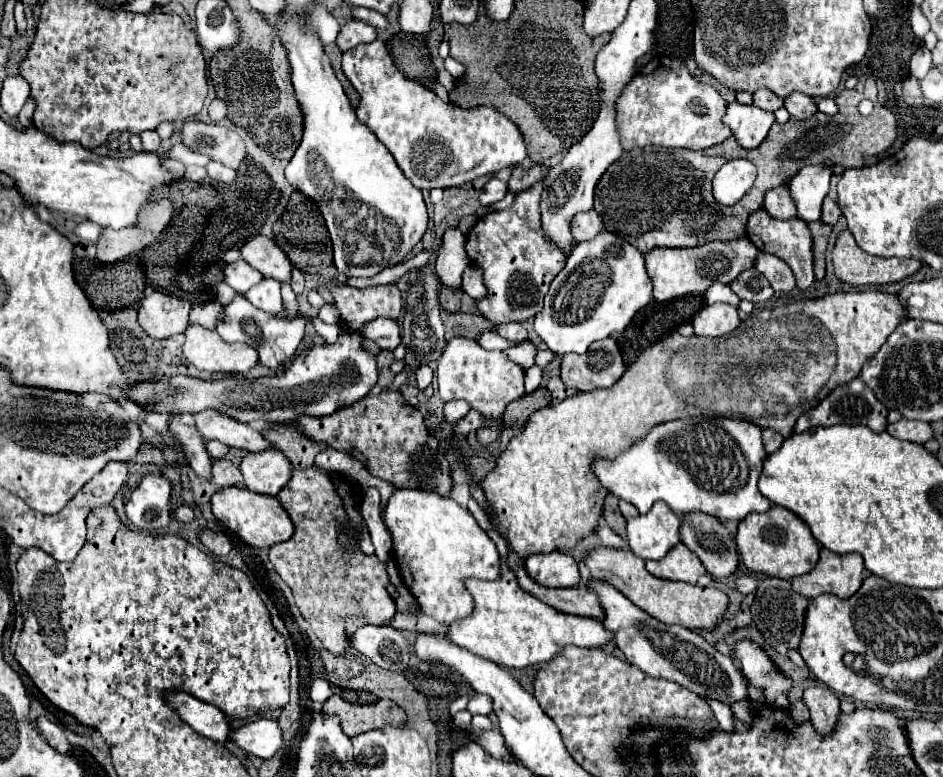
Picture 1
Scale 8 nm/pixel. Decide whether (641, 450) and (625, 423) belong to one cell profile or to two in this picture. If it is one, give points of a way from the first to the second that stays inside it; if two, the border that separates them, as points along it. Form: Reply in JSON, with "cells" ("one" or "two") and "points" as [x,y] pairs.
{"cells":"two","points":[[600,458],[615,459],[624,451],[627,451],[628,447],[635,443],[635,440],[643,439],[652,430],[654,425],[665,423],[669,420]]}

